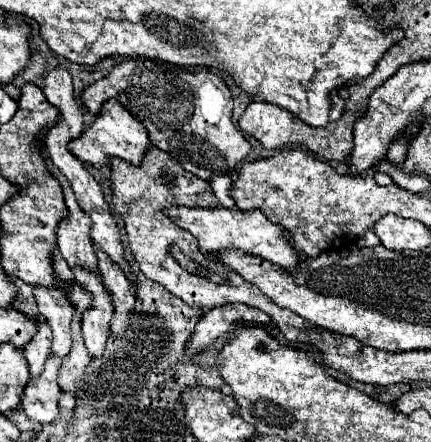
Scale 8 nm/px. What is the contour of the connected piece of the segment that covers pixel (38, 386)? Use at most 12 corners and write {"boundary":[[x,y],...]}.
{"boundary":[[52,354],[24,390],[22,408],[34,422],[60,416],[62,360]]}

